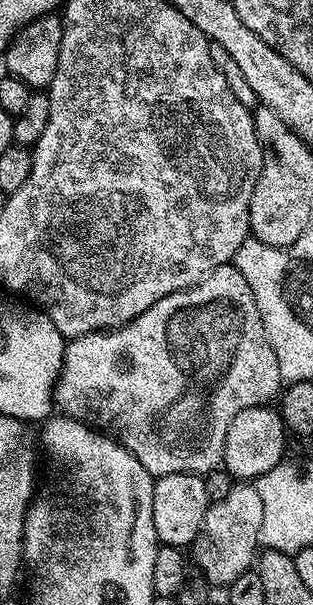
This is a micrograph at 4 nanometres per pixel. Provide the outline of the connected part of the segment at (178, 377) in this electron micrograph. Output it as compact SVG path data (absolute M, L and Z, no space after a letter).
M228 264L209 272L209 276L205 276L205 280L201 280L196 286L178 290L157 300L157 304L153 304L153 308L141 312L141 316L127 322L118 330L105 330L98 334L86 334L80 338L70 339L63 347L63 367L59 378L55 381L53 402L58 409L59 406L63 409L60 411L66 417L88 423L100 431L110 434L125 449L133 452L133 456L137 456L137 460L141 460L141 464L145 464L145 468L153 476L161 474L204 476L216 469L223 461L225 432L229 432L229 424L233 420L233 416L237 416L237 412L241 412L245 408L265 406L272 400L278 399L283 385L281 368L277 368L277 356L273 356L273 348L267 342L267 333L263 327L261 312L257 308L257 300L249 288L249 284L245 284L245 276L241 276L241 272L234 264Z

